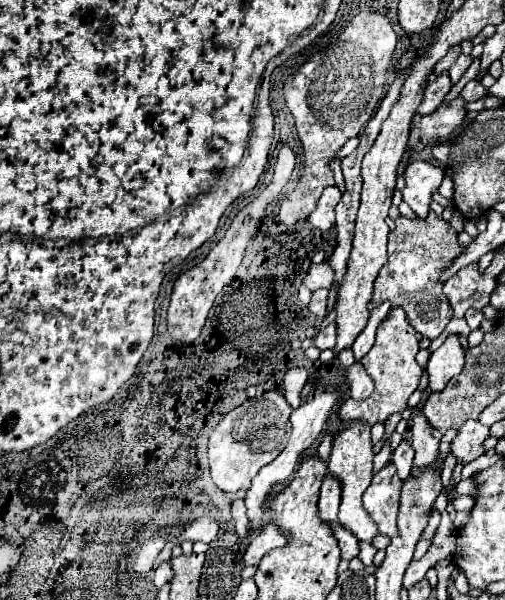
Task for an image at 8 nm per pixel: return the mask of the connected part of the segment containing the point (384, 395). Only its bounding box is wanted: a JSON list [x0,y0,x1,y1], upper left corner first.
[338,308,422,424]

